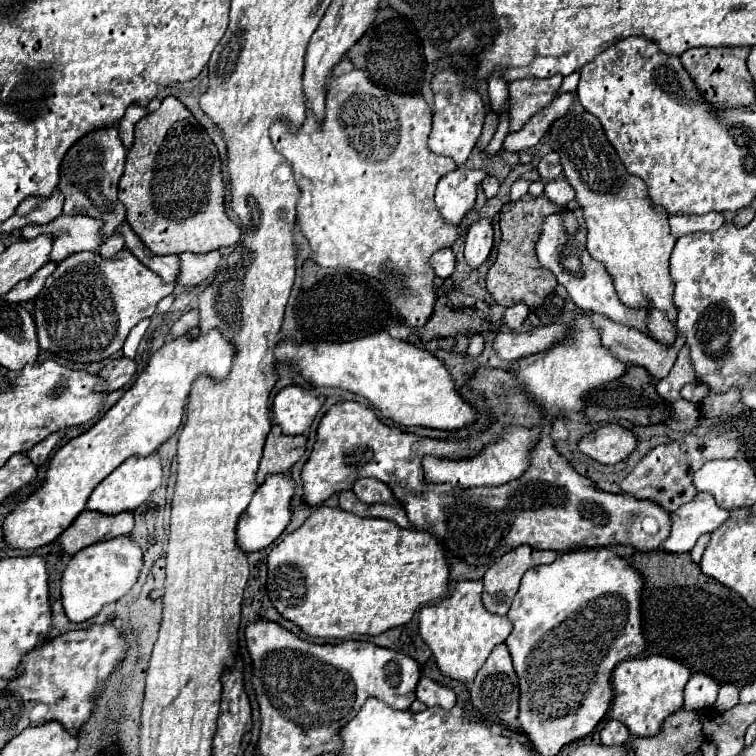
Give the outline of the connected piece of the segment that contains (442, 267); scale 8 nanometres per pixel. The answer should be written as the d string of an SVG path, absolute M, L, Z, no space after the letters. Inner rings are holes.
M446 246L438 252L434 252L430 256L430 268L434 270L434 274L438 278L449 278L454 270L454 264L456 264L456 258L454 258L454 252Z

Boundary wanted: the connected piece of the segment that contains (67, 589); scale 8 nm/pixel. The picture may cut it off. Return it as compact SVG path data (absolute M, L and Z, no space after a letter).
M130 536L96 542L72 556L62 574L62 604L72 622L84 622L96 616L104 604L120 600L138 580L142 570L142 548Z

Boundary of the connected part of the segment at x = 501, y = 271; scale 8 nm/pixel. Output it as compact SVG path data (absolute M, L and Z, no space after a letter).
M522 196L518 202L508 202L504 204L504 208L500 210L500 232L502 232L502 240L498 244L498 252L496 252L496 260L490 266L488 274L486 274L486 288L488 292L494 296L494 300L500 306L510 306L518 300L524 300L528 304L530 310L534 310L536 306L544 304L544 298L554 292L556 288L556 278L552 272L548 272L546 268L542 268L536 260L536 252L534 252L534 244L538 240L540 234L540 226L542 220L558 210L566 210L566 218L564 218L564 226L568 228L568 232L576 234L578 222L574 220L574 216L570 214L568 208L564 206L556 206L552 204L546 196Z

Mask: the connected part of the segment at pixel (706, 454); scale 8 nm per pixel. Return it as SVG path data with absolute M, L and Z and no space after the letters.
M684 436L672 444L662 444L652 448L638 464L636 468L622 480L622 492L632 494L634 498L642 500L654 500L662 504L668 512L674 512L682 504L690 502L696 496L696 490L692 486L692 476L696 468L706 464L708 460L716 458L734 458L738 456L740 450L740 440L730 440L726 436L714 436L714 438L704 438L704 436Z

